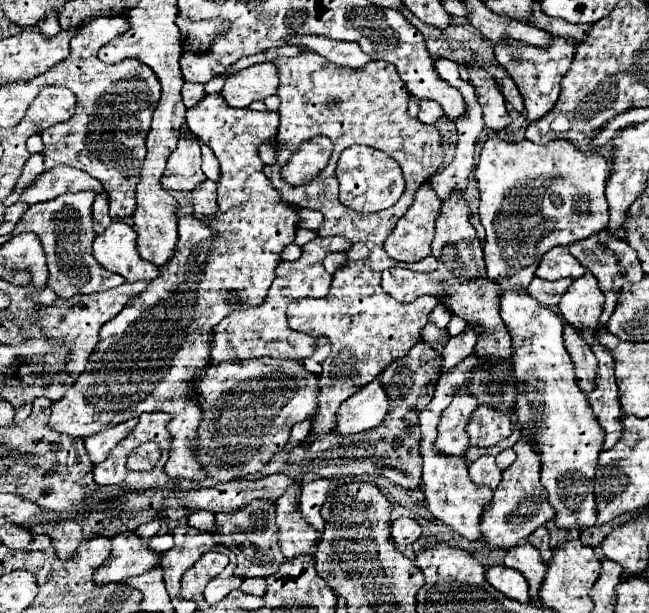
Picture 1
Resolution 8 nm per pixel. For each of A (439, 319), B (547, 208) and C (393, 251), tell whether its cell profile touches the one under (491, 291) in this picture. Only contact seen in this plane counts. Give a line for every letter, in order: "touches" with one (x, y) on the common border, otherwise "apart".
A: touches (446, 308)
B: touches (486, 272)
C: touches (435, 227)

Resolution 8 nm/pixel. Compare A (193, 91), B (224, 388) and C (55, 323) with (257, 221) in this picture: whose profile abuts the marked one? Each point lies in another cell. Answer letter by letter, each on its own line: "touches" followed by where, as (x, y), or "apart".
A: touches (197, 102)
B: touches (198, 394)
C: touches (112, 319)

